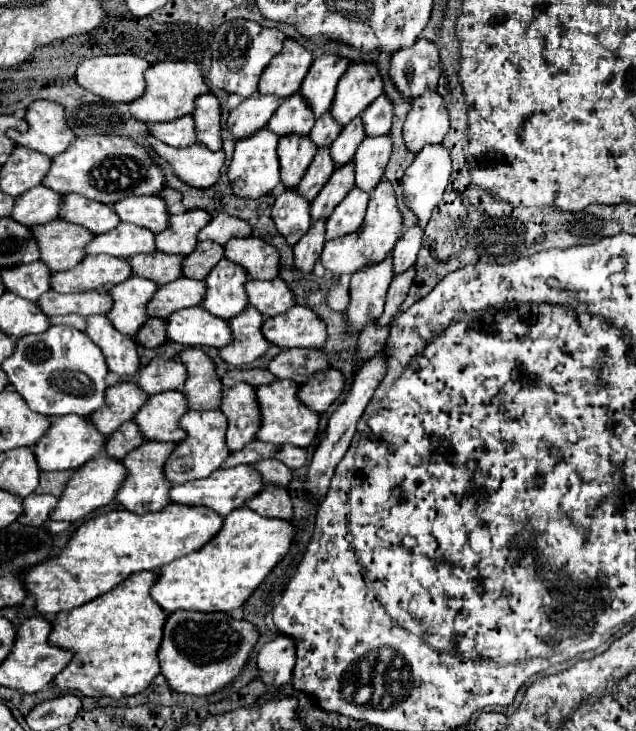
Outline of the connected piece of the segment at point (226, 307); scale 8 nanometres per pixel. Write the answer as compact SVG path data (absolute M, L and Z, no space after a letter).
M222 258L206 276L202 308L224 320L240 314L248 306L248 298L244 294L246 280L248 274L244 274L240 266Z

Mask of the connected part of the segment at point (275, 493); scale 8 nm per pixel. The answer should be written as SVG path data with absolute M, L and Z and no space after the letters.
M264 486L244 506L248 506L250 510L258 512L264 518L280 518L280 520L292 518L292 500L290 500L288 490L284 490L284 488Z

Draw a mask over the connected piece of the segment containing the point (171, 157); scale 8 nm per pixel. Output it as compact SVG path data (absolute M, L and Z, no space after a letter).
M152 136L148 138L148 144L160 158L164 158L174 168L174 174L188 186L210 188L220 176L220 168L224 164L222 150L212 152L206 146L200 146L198 142L188 148L176 150Z

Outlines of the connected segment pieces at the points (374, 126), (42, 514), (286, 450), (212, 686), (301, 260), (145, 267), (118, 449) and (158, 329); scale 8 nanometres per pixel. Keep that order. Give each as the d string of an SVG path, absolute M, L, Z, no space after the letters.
M382 94L368 110L364 110L364 114L360 116L362 124L364 124L364 132L366 136L384 136L390 132L390 124L392 124L392 104L390 100Z
M34 492L34 494L30 494L30 496L24 498L22 514L16 518L16 522L28 524L28 526L42 526L48 520L48 514L56 506L56 502L58 502L56 496L36 494Z
M278 446L278 452L274 458L286 464L290 470L296 470L306 462L306 450L298 446Z
M186 612L168 614L162 628L162 642L158 650L160 672L164 674L172 692L206 696L230 684L242 672L248 654L258 642L256 626L246 620L234 620L222 612Z
M314 222L308 234L304 234L304 238L294 248L294 268L296 270L304 274L310 274L314 270L322 254L322 248L324 248L324 224L326 222Z
M152 252L152 254L136 254L132 258L126 258L132 274L148 278L156 282L158 286L168 284L180 276L180 266L182 266L184 256L174 256L174 254L164 254L164 252Z
M124 422L112 436L106 438L104 450L108 456L122 460L130 450L134 450L134 446L138 446L142 442L144 442L144 438L138 432L138 426L134 422Z
M148 318L144 322L144 326L136 332L134 340L136 340L136 344L140 344L144 348L156 348L156 346L164 344L166 342L166 338L164 338L164 320Z

